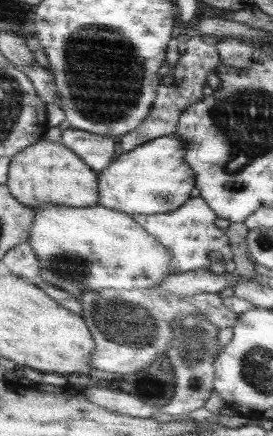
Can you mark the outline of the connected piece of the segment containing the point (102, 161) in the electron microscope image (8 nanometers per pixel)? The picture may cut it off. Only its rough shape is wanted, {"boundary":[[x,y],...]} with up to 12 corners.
{"boundary":[[62,131],[60,144],[98,176],[117,155],[116,139]]}

